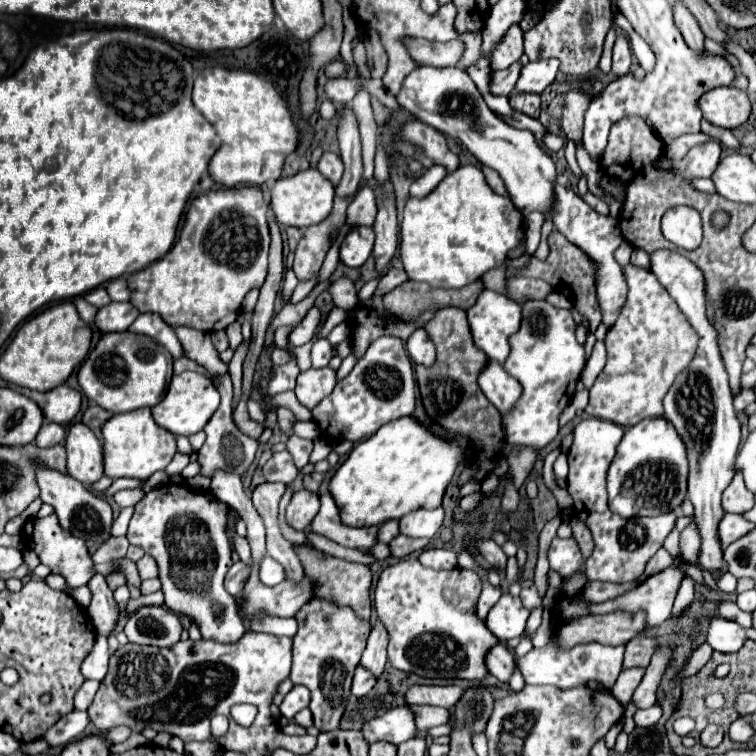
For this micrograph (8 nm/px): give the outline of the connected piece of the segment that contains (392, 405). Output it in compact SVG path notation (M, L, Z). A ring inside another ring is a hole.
M380 336L368 346L366 354L362 358L358 358L352 372L336 384L332 394L326 396L312 410L312 420L316 422L318 430L338 430L338 440L360 442L360 440L366 440L368 436L372 436L382 424L412 414L414 408L416 408L416 378L414 378L414 370L412 370L408 352L404 348L404 342L396 336Z

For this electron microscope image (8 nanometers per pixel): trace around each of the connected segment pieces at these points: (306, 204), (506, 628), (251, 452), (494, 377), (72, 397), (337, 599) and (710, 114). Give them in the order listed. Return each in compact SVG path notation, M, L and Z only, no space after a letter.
M308 168L304 172L298 172L290 178L280 178L276 180L274 188L270 190L272 200L270 208L282 226L296 226L296 228L306 228L312 224L318 224L332 212L332 202L334 202L334 184L326 180L316 168Z
M502 594L502 598L488 612L486 626L498 640L510 640L522 636L528 616L530 610L520 602L520 598Z
M208 374L216 388L220 390L220 396L222 396L222 402L220 402L220 408L214 412L214 416L210 418L210 422L206 424L204 432L206 432L206 442L204 446L198 450L198 464L200 464L200 476L206 476L206 478L212 478L216 470L224 470L224 472L232 472L232 474L246 474L246 470L252 466L254 458L256 458L256 450L258 450L258 442L254 438L248 438L244 436L232 422L232 382L230 382L230 376L224 374L224 376L212 376Z
M488 360L488 366L480 370L478 384L486 398L500 410L506 412L512 408L512 404L520 398L522 386L516 378L508 376L508 372L502 368L502 364Z
M66 384L48 390L48 392L36 392L36 390L28 390L28 388L16 388L16 392L22 392L24 396L32 398L44 412L44 418L48 422L56 422L56 424L70 424L74 420L74 416L80 412L82 406L82 394Z
M294 544L296 554L300 556L300 562L304 564L306 576L312 576L312 582L316 582L316 598L320 600L332 600L332 604L344 604L350 606L360 620L370 620L372 604L370 604L370 586L372 586L372 572L364 564L346 562L334 556L324 554L322 550L316 550L314 546L298 546Z
M722 86L706 92L700 98L700 110L710 124L732 130L748 120L752 106L748 100L748 92L734 86Z

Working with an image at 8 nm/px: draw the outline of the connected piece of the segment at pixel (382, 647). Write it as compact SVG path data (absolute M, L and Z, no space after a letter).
M378 622L370 632L368 646L366 646L362 660L360 660L360 666L368 668L376 680L380 680L384 666L386 666L386 646L388 646L388 632Z

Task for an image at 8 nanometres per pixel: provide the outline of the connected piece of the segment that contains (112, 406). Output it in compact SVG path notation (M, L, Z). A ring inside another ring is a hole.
M134 332L104 334L78 370L78 382L82 392L112 414L122 414L144 406L156 406L168 390L170 378L170 352L156 340Z

